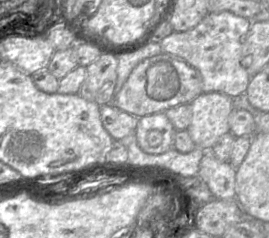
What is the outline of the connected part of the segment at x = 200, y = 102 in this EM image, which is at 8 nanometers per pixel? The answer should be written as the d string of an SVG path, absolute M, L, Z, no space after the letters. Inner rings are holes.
M201 93L191 102L191 121L186 129L195 147L210 151L218 139L230 132L228 118L234 100L224 93Z

